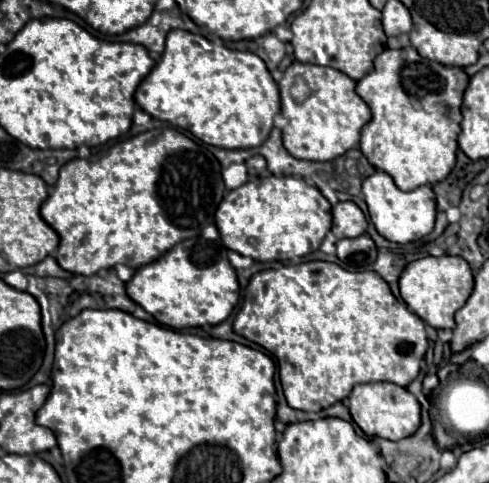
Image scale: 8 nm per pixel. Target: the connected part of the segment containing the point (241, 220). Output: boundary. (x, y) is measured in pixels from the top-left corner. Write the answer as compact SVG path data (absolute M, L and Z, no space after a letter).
M267 176L227 192L223 204L219 204L219 212L215 212L215 224L229 250L257 262L285 262L303 258L321 246L325 234L331 230L331 204L303 178Z

